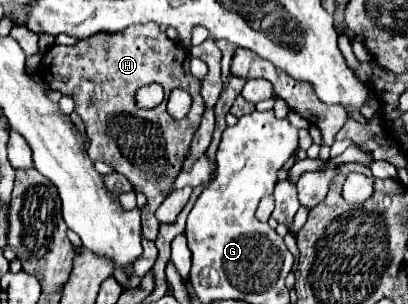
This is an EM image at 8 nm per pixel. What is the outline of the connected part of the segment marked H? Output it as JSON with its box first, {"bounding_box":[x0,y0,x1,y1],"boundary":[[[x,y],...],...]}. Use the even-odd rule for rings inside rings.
{"bounding_box":[40,22,206,240],"boundary":[[[146,22],[116,34],[94,34],[76,46],[52,46],[40,62],[40,74],[50,88],[74,98],[74,112],[82,118],[90,138],[90,160],[110,164],[132,182],[136,192],[146,194],[148,208],[142,212],[142,230],[148,240],[156,240],[158,220],[154,212],[172,192],[172,180],[182,168],[182,160],[206,110],[200,96],[202,82],[190,74],[188,50],[160,32],[160,26]],[[152,82],[162,84],[164,102],[156,108],[138,108],[136,90]],[[172,88],[184,88],[192,96],[192,108],[182,120],[174,120],[166,112]]]}

